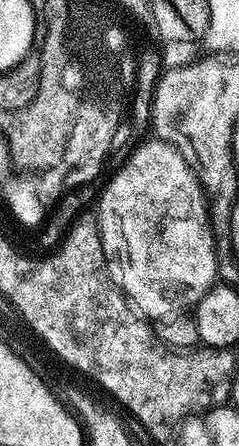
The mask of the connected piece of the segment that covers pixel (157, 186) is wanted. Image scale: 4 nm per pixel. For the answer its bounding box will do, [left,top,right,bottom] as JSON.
[99,139,218,322]

